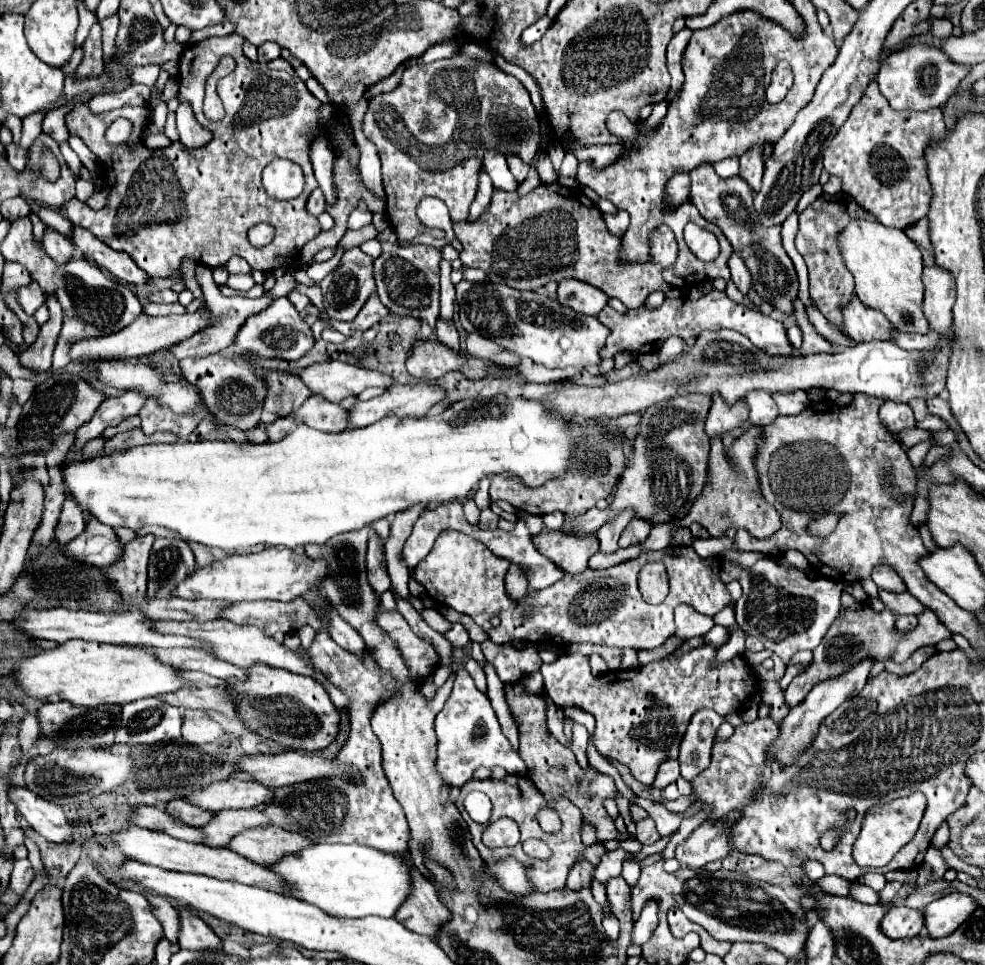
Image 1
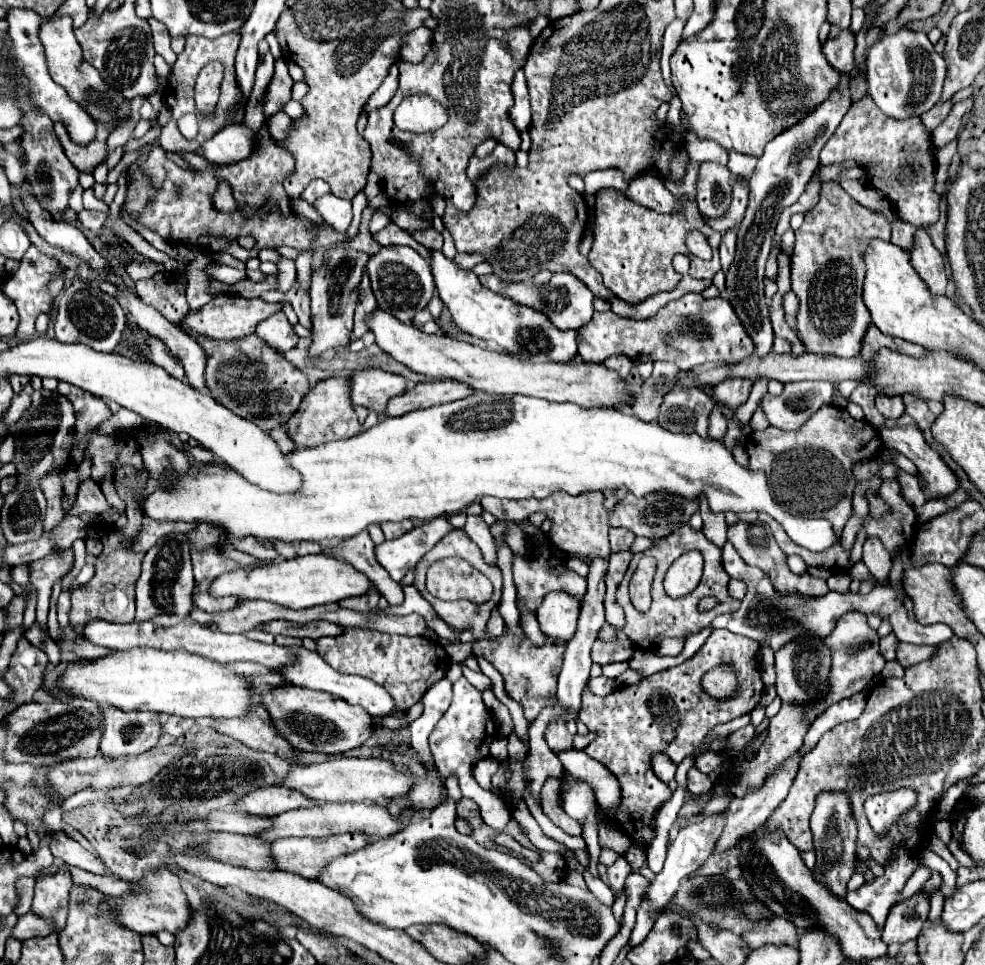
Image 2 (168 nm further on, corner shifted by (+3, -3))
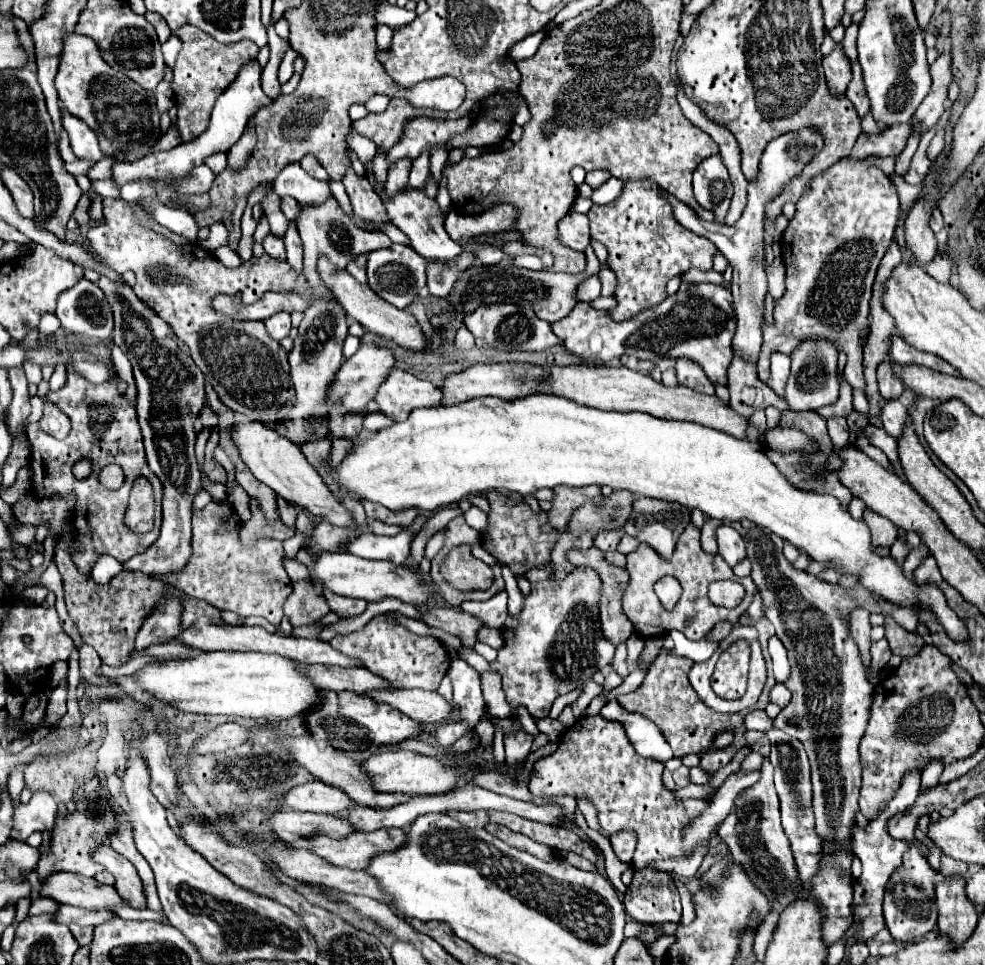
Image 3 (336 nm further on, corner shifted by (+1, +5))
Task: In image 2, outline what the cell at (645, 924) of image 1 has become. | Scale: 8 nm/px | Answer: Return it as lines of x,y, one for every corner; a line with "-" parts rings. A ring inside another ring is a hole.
720,816
718,818
706,818
704,822
692,824
692,826
688,826
688,828
678,832
676,840
672,842
672,846
668,850
668,856
666,856
662,872
656,876
656,880
650,884
650,888
646,892
646,902
650,906
650,912
648,912
650,916
658,916
662,912
662,908
668,906
670,900
674,898
680,880
690,876
692,872
696,872
704,864
704,860
712,854
712,846
716,844
718,836
720,836

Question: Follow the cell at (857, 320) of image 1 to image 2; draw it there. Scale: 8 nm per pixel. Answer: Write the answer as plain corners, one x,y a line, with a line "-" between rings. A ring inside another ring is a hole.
874,324
868,326
864,338
862,338
862,350
860,350
860,358
868,360
872,358
872,354
880,348
880,346
888,346
892,350
900,350
902,354
912,354
912,356
920,356
924,354
924,348
918,346
918,344
912,344
912,342
906,342
902,338
894,338
890,334
884,334
880,332

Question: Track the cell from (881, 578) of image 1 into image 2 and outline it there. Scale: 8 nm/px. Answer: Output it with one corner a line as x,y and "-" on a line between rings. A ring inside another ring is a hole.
868,538
864,542
864,554
862,554
862,562
868,566
870,574
878,580
884,582
890,574
892,568
892,558
890,554
884,550
882,542
878,538

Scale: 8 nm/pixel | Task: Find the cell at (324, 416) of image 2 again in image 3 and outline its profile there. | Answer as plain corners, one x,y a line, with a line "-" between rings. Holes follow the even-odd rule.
360,344
358,352
350,360
346,360
338,370
338,380
334,382
334,386
330,386
330,406
344,404
352,412
364,410
366,404
374,400
380,384
388,378
386,374
390,374
390,370
394,368
394,362
396,358
392,348
380,344

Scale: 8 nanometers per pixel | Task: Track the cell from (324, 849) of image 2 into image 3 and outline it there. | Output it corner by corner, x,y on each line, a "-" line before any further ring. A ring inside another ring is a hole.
382,828
374,832
354,832
350,838
332,840
326,836
312,838
312,852
334,866
350,870
368,868
376,854
394,852
406,844
406,832
400,828

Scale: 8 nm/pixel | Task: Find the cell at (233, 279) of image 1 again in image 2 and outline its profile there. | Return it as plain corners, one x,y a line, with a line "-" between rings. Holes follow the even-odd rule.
212,264
210,274
212,274
214,280
224,282
224,284
236,284
242,278
246,278
244,270
236,270
236,268
230,268
230,266
224,266
224,264

